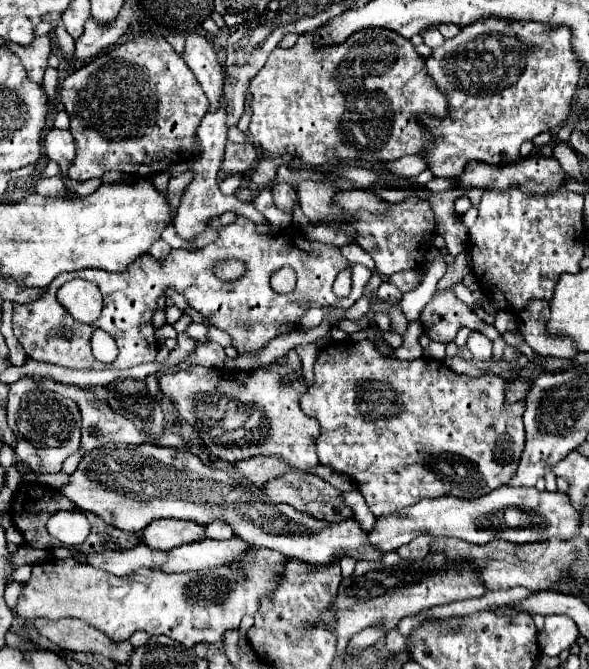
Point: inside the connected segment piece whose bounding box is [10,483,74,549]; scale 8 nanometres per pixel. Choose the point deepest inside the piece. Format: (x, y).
(33, 503)

